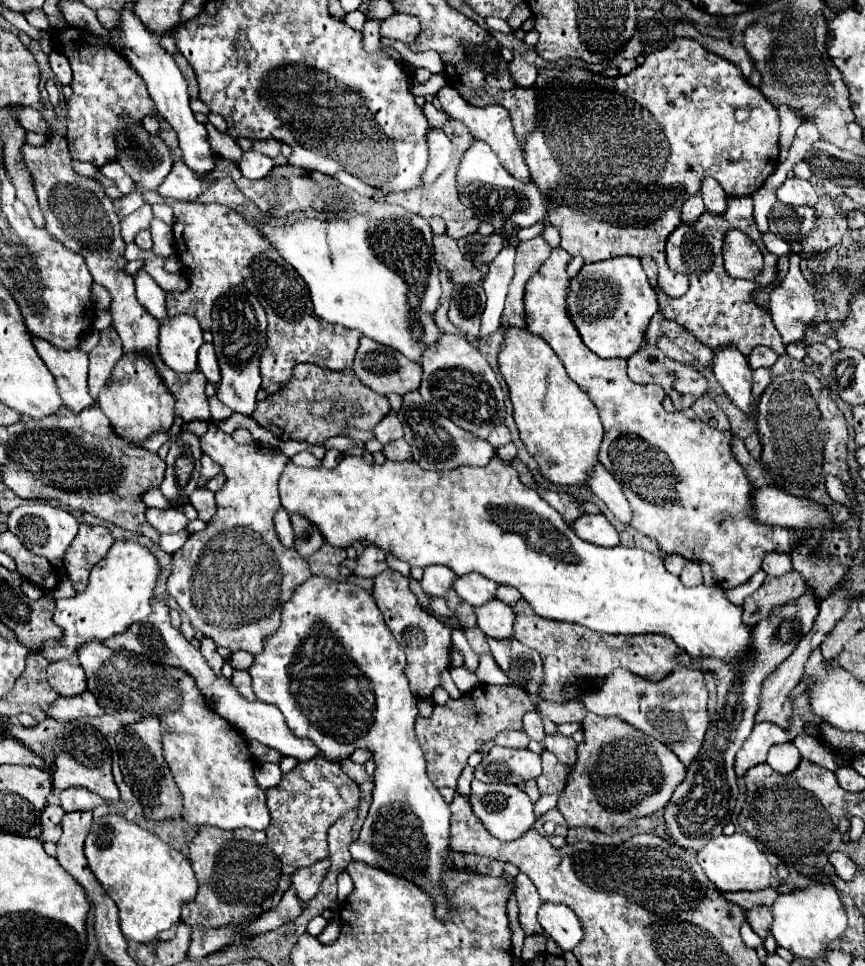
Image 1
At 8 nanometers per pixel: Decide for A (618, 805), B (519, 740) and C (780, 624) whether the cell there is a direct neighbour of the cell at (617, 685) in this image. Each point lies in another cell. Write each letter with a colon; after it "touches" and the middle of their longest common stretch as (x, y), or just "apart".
A: touches (641, 732)
B: apart
C: touches (703, 740)

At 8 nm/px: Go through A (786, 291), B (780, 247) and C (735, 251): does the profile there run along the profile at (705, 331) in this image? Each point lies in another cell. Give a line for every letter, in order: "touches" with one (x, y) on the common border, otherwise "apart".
A: touches (776, 328)
B: touches (766, 248)
C: touches (756, 243)

